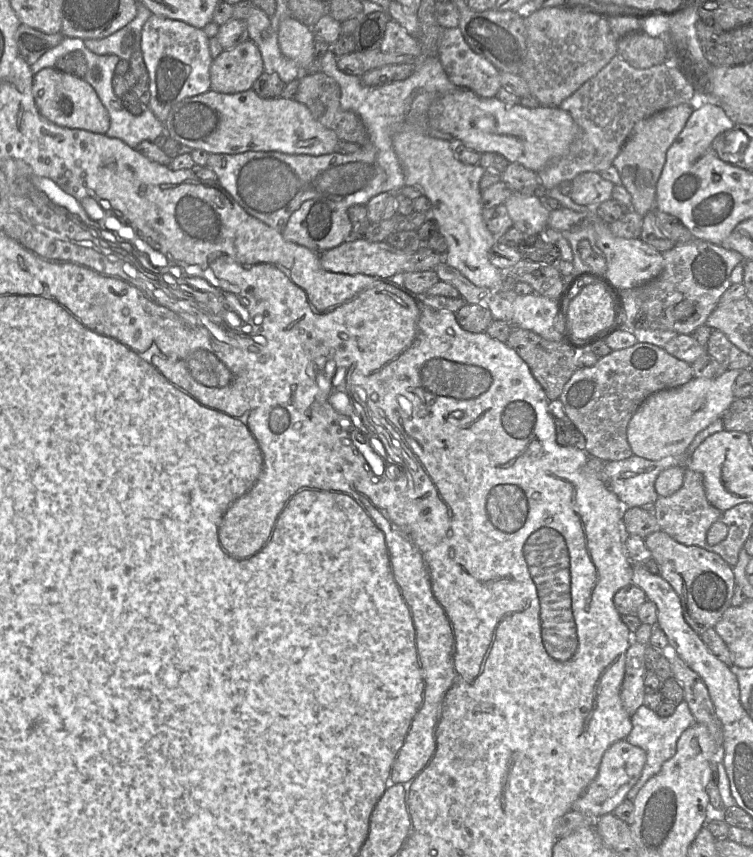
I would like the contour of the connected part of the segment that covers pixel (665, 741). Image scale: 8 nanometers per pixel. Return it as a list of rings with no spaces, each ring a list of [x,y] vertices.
[[[684,700],[676,706],[676,710],[669,717],[659,716],[656,711],[647,708],[644,704],[637,709],[631,716],[632,729],[626,737],[626,741],[645,751],[646,763],[638,781],[627,793],[627,799],[633,801],[645,783],[651,777],[658,774],[662,765],[675,755],[680,736],[692,726],[694,722],[694,717]]]

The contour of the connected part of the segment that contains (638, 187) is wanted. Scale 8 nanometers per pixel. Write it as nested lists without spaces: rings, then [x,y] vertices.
[[[683,103],[661,110],[638,121],[631,130],[624,146],[613,161],[623,186],[631,195],[631,209],[644,216],[655,208],[657,182],[666,160],[666,153],[691,116],[693,108]]]

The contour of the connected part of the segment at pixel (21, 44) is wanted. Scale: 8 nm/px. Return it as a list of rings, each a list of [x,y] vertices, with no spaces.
[[[20,24],[15,32],[15,41],[20,57],[29,65],[33,65],[47,51],[62,42],[61,32],[46,34],[29,26]]]

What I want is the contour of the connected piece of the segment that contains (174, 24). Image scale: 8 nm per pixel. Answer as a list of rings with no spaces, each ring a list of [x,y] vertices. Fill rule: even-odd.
[[[152,14],[141,32],[141,51],[149,74],[150,101],[147,107],[164,123],[170,111],[185,98],[210,90],[213,58],[209,37],[202,29],[183,21]]]

